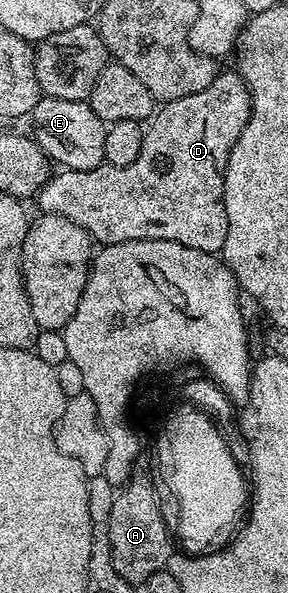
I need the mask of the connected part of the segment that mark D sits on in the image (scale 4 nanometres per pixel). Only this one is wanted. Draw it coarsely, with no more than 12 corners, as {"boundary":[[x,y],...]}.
{"boundary":[[222,70],[152,116],[131,165],[35,196],[101,245],[220,253],[227,161],[252,111]]}

